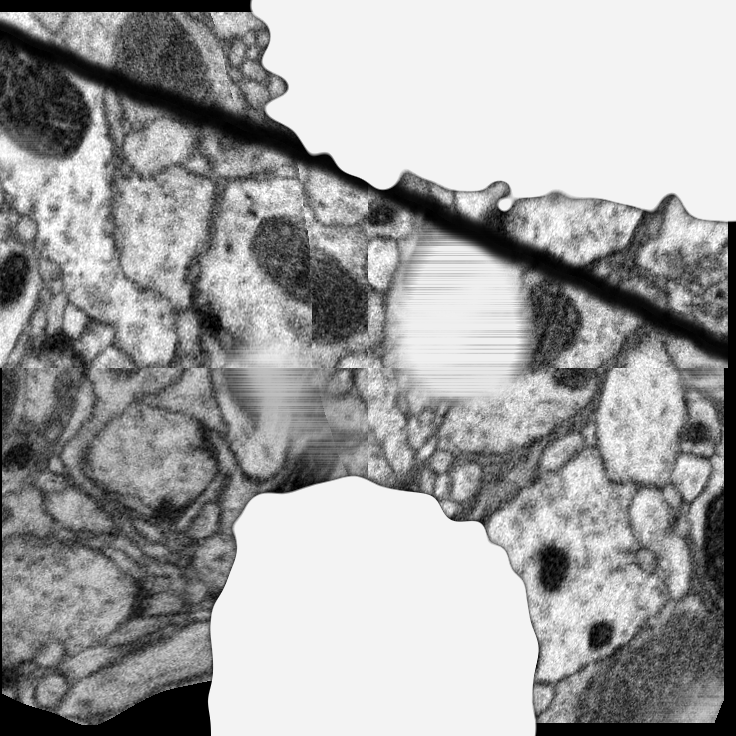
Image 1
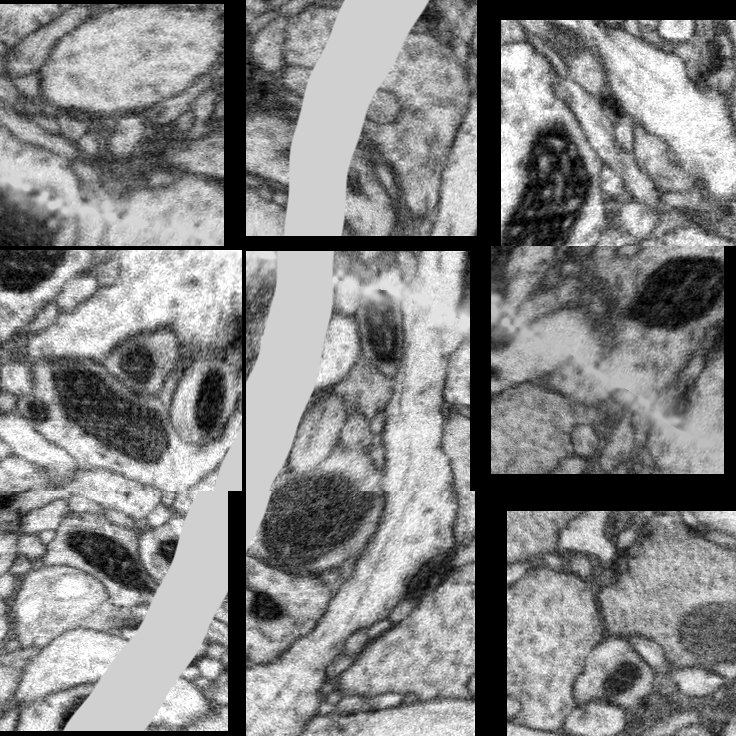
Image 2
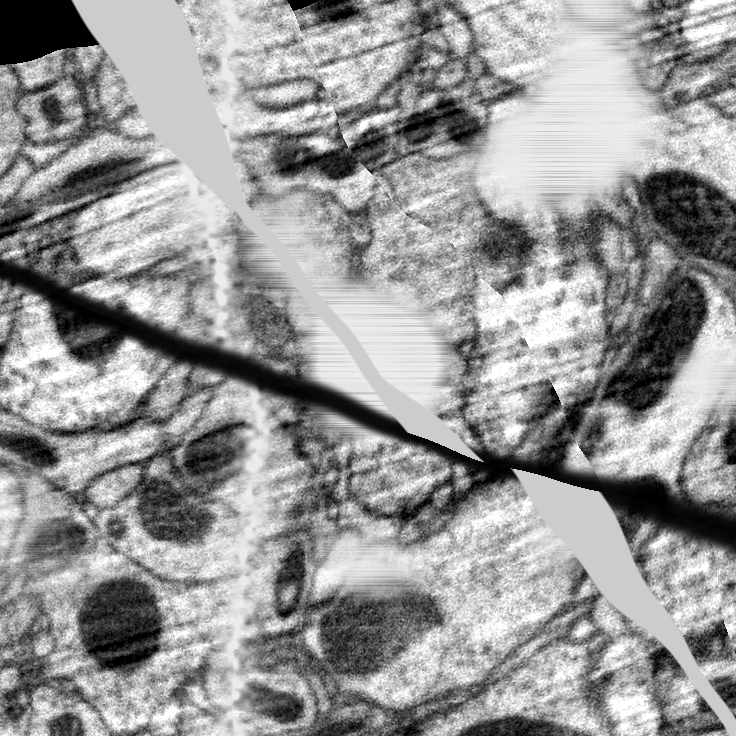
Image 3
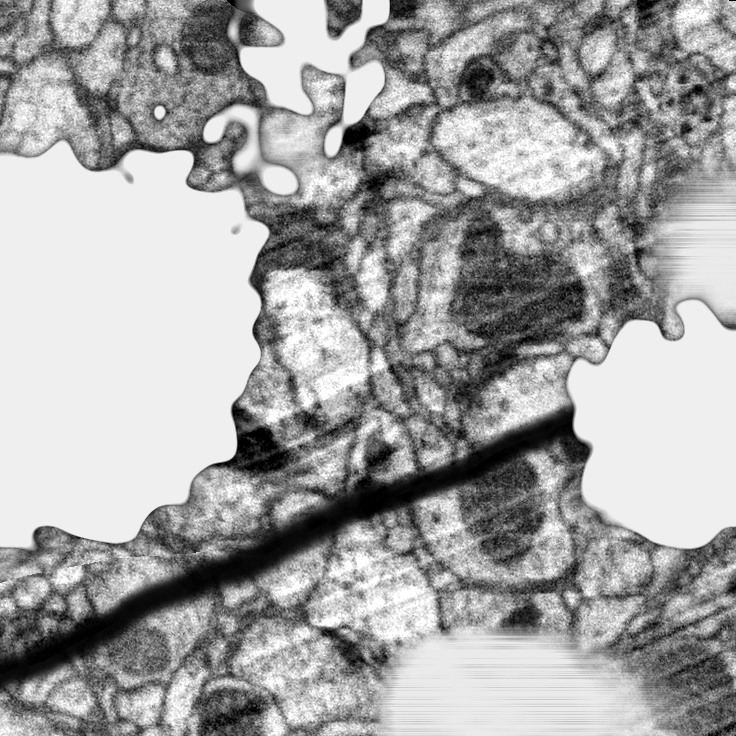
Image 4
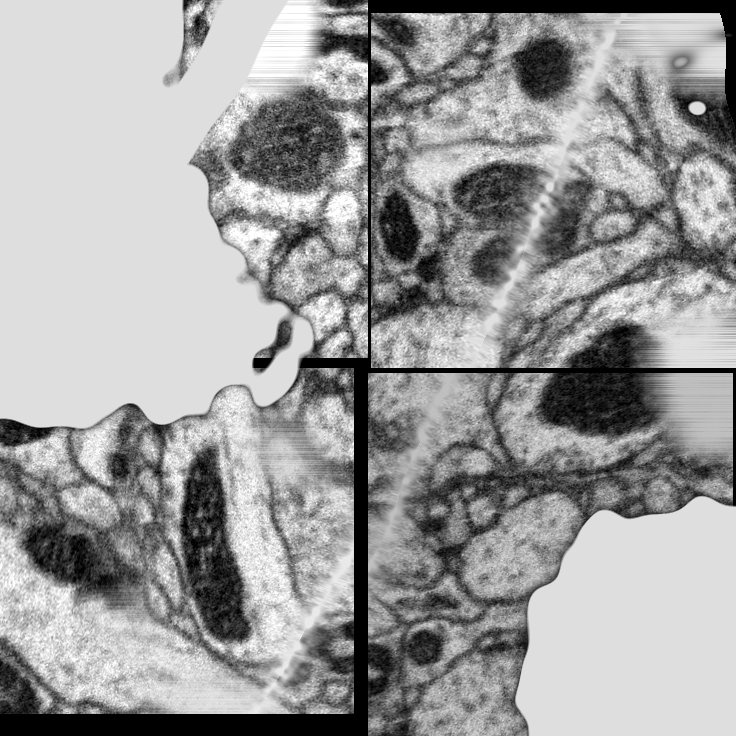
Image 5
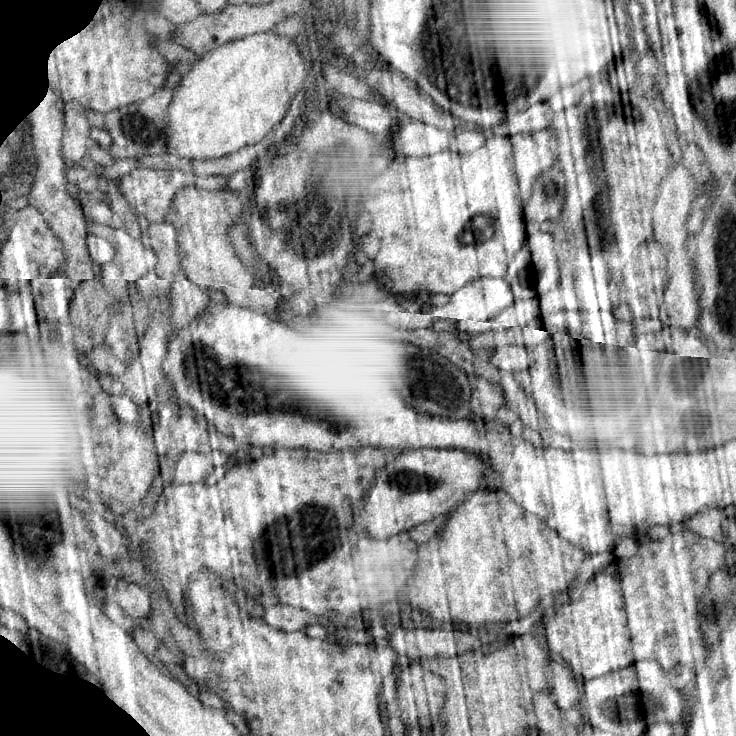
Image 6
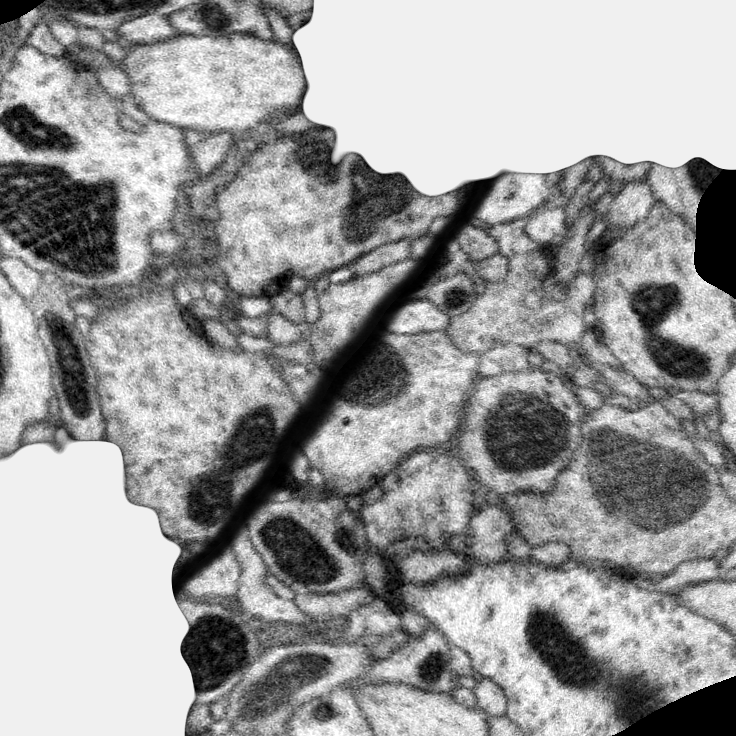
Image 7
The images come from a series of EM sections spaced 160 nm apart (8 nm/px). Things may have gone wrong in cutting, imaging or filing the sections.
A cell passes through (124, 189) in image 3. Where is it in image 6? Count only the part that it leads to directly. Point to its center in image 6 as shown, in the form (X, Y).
(234, 96)

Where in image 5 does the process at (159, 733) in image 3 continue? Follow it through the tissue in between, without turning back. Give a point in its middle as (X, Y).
(429, 40)

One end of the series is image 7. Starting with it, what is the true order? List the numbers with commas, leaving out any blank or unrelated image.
7, 1, 4, 6, 2, 5, 3

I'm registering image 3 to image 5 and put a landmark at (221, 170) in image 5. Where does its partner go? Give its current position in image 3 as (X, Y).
(449, 601)

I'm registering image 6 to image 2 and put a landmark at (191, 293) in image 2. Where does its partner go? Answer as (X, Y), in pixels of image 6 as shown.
(482, 222)

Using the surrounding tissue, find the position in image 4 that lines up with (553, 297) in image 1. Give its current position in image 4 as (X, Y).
(578, 295)

